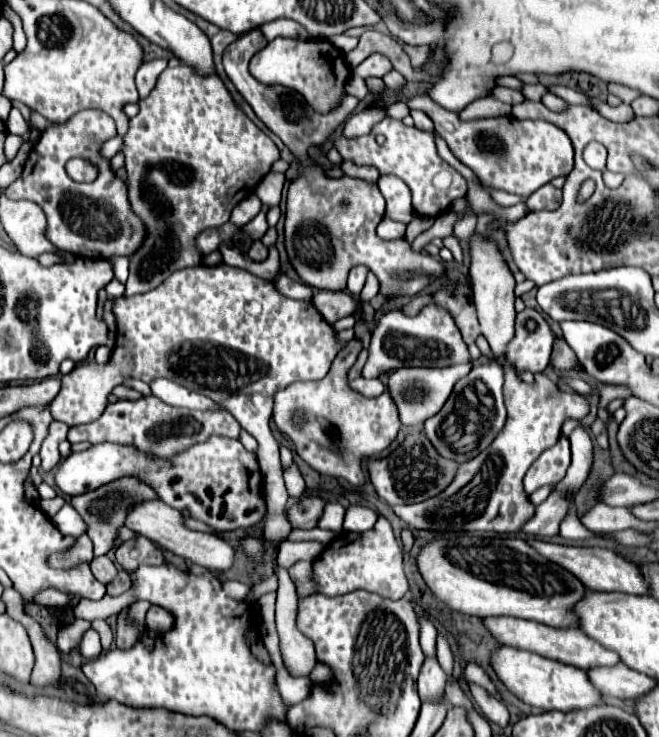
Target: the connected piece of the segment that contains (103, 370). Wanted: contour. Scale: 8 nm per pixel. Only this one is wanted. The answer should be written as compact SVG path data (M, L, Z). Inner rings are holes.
M200 264L178 270L146 294L118 298L114 316L118 332L110 360L106 364L76 364L70 374L62 376L60 392L50 404L52 418L68 426L88 424L102 414L112 388L128 380L150 384L154 378L168 378L222 404L240 426L258 440L258 462L264 474L268 502L264 538L270 544L272 566L278 578L276 626L280 652L290 676L310 676L316 664L314 646L296 628L296 586L288 570L276 562L278 548L292 532L292 526L284 514L288 492L282 480L278 442L270 432L270 416L274 394L280 388L298 380L324 378L330 370L330 362L346 342L334 340L336 332L318 314L312 302L286 298L274 284L226 264ZM214 346L222 346L218 350L232 350L232 354L214 352Z

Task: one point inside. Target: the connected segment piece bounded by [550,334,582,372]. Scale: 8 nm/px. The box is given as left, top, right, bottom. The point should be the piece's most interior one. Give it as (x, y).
(562, 358)

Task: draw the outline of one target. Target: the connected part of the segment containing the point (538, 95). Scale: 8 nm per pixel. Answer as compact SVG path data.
M530 84L530 86L526 86L526 88L522 90L522 94L524 94L526 98L530 98L530 100L536 102L536 100L542 100L542 96L548 94L548 90L546 90L542 84L536 84L536 86Z

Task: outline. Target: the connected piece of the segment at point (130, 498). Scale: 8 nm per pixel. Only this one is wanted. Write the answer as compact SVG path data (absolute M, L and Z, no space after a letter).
M122 478L118 482L106 484L98 490L92 490L92 492L86 492L86 494L80 494L80 496L72 498L72 506L82 516L82 520L88 524L88 536L94 542L94 556L102 556L110 548L114 548L116 538L118 538L118 528L124 526L128 506L132 506L134 502L150 500L150 498L156 498L154 490L150 490L150 486L142 484L136 478Z

